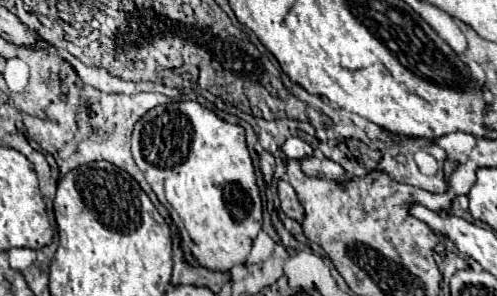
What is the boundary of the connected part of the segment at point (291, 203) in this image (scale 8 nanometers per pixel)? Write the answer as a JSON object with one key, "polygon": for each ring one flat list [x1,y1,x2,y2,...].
{"polygon":[[279,180,279,198,281,198,281,208,283,208,283,212,285,212,289,218,293,218,293,220,303,222,305,210,303,210,303,206,301,206,301,202,299,202,299,198,297,198,293,186,291,186,287,180]]}

